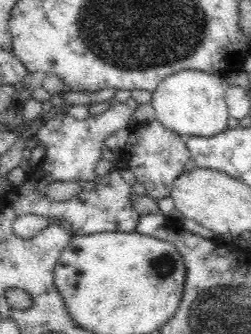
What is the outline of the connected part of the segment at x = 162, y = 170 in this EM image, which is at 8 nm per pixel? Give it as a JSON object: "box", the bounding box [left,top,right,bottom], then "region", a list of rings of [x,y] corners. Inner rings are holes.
{"box":[119,119,190,198],"region":[[[157,119],[146,125],[137,125],[129,129],[126,143],[119,150],[119,158],[123,166],[131,170],[135,179],[145,186],[146,194],[151,198],[170,196],[175,179],[184,173],[185,164],[190,159],[185,138],[165,128]]]}

